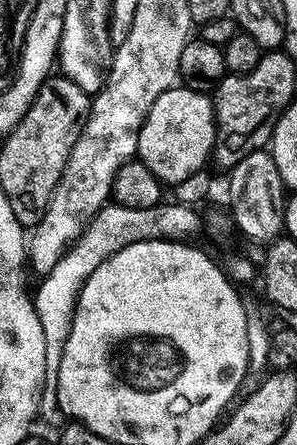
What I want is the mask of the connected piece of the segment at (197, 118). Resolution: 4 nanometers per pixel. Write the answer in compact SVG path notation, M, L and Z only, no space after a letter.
M175 86L162 92L149 109L137 136L136 156L164 186L176 188L206 166L216 145L217 125L213 99L203 91Z

